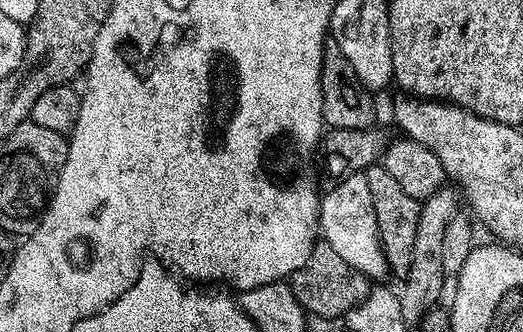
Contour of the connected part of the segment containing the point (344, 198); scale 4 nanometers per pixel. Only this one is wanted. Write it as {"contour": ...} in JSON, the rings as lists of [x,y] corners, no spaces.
{"contour":[[[354,174],[343,180],[332,183],[331,189],[322,193],[317,209],[317,228],[322,239],[349,266],[361,270],[367,275],[368,281],[379,282],[383,275],[388,275],[387,259],[379,241],[377,216],[373,210],[373,194],[369,194],[369,182],[366,175]]]}

